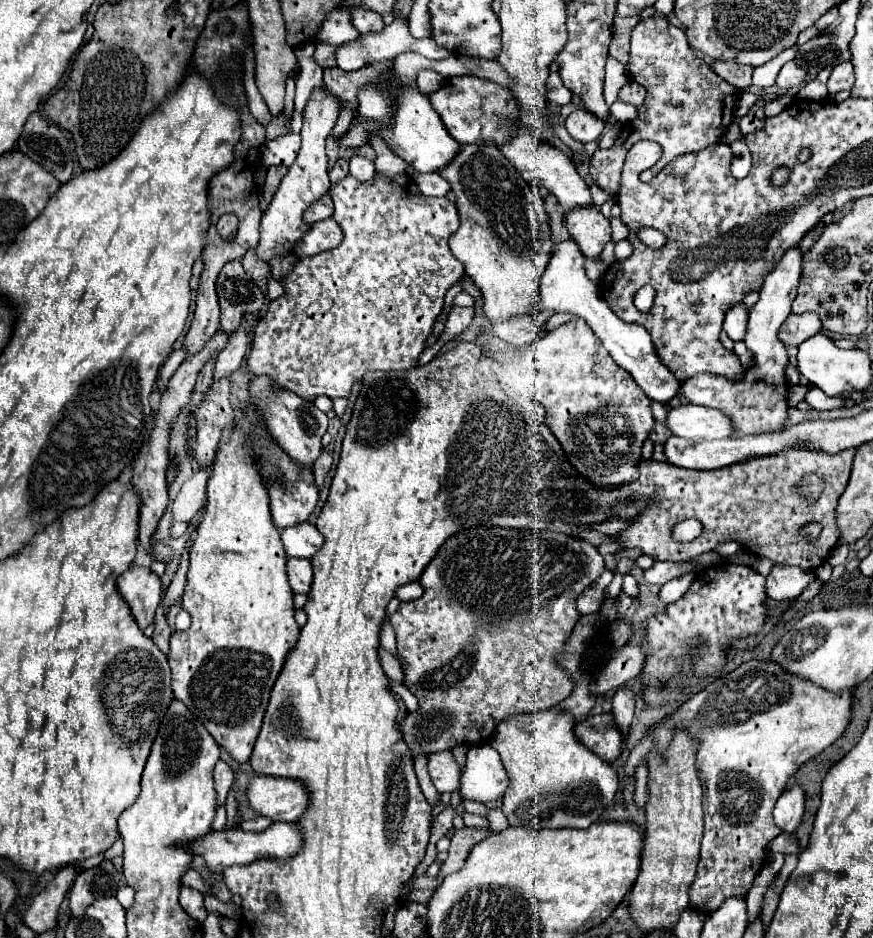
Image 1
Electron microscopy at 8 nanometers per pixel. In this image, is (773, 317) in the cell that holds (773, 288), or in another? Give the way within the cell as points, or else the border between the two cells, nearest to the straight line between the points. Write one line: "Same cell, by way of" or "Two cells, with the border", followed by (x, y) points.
Same cell, by way of (776, 302)

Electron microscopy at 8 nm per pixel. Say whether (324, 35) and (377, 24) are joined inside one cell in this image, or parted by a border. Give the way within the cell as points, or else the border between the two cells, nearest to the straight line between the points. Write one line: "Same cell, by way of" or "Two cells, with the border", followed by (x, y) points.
Two cells, with the border (350, 12), (352, 24), (354, 24), (356, 30), (358, 30), (358, 32), (361, 35)

